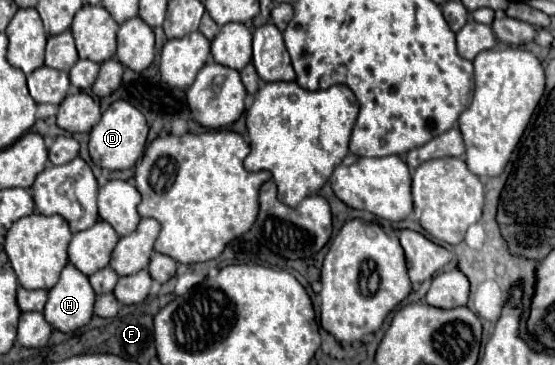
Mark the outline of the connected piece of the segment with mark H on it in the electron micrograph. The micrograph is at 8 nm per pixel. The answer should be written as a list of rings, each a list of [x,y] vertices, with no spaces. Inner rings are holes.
[[[66,265],[60,273],[60,281],[50,289],[44,317],[46,321],[62,331],[70,333],[90,323],[94,309],[96,293],[90,287],[90,281],[74,265]]]

